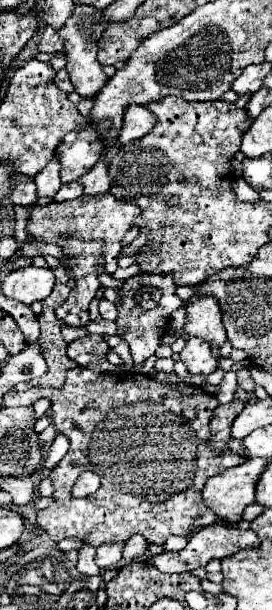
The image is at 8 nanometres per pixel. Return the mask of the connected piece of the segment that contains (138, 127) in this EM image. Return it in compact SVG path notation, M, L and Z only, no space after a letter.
M138 104L128 106L118 144L128 144L132 140L146 136L148 130L152 130L154 126L156 126L156 118L152 116L152 112L148 112L144 106L138 106Z

